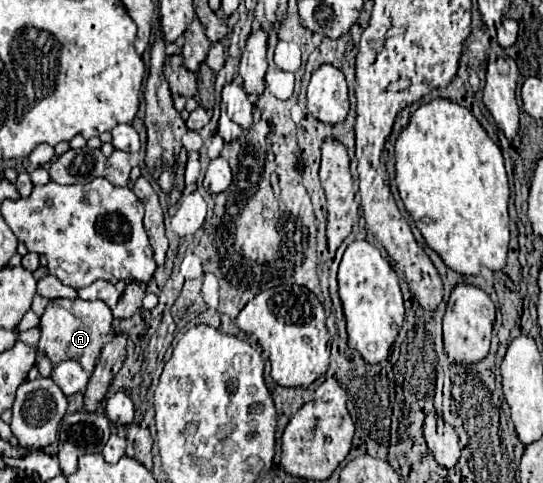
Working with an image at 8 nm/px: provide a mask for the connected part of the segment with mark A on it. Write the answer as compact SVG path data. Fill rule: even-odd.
M50 300L42 318L40 318L40 342L36 346L38 354L46 354L52 366L58 366L64 360L76 360L86 372L94 370L94 364L104 348L108 334L112 332L112 312L102 300Z

